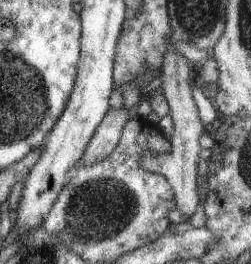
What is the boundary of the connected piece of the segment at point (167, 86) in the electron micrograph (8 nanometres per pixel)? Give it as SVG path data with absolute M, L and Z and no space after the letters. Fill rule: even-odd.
M173 41L170 42L167 52L164 54L160 66L160 74L157 76L160 81L159 90L161 90L169 105L168 114L174 124L170 138L171 148L166 153L141 153L138 158L138 165L143 170L163 175L166 178L167 184L171 185L174 192L175 209L188 216L188 219L185 220L188 221L195 212L195 208L197 208L197 202L199 202L199 194L196 191L197 186L195 186L199 178L196 162L199 159L197 157L197 153L200 150L199 136L204 132L204 124L199 118L194 100L192 99L192 86L188 83L191 73L191 68L187 67L188 60L178 54L172 44Z

